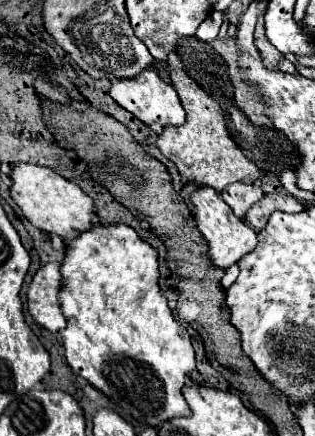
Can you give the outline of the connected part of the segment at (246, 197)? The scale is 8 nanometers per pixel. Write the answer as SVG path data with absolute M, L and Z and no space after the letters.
M234 182L234 184L228 184L224 190L222 190L222 200L232 208L232 212L236 216L240 216L240 220L246 218L246 212L248 208L258 202L264 192L260 190L260 186L256 184L244 184L244 182Z

